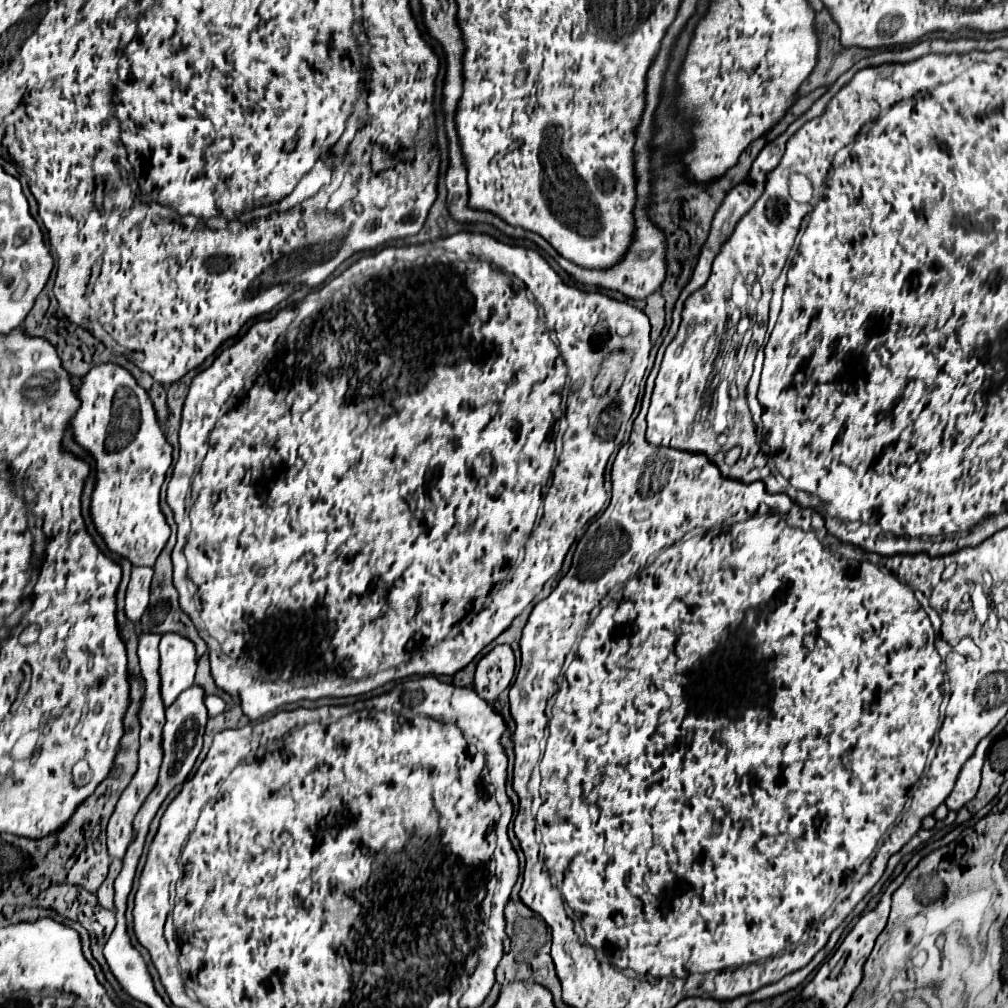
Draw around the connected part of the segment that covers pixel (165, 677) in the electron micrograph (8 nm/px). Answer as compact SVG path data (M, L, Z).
M174 632L162 634L160 640L160 674L162 674L162 700L166 706L194 684L196 650L194 644Z

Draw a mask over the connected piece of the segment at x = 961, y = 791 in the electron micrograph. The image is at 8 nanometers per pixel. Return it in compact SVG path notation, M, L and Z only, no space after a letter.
M976 750L972 758L978 758L974 762L966 762L964 764L964 772L958 776L958 782L956 782L956 788L952 790L952 794L948 796L946 804L950 808L962 808L970 798L974 798L978 786L980 786L980 772L982 772L982 764L984 764L984 758L986 758L986 752L984 750Z

